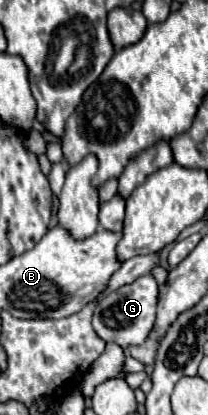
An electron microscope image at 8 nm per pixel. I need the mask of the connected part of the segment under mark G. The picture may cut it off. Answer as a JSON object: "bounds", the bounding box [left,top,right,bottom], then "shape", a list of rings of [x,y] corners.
{"bounds":[93,276,157,346],"shape":[[[141,276],[133,284],[121,286],[119,290],[101,298],[93,312],[93,328],[105,342],[115,342],[119,346],[141,346],[155,324],[157,310],[157,282],[153,276]]]}

